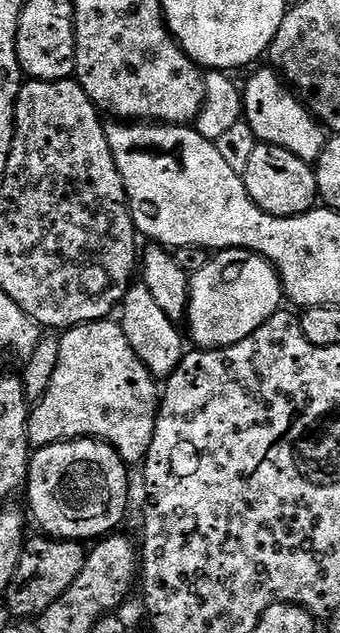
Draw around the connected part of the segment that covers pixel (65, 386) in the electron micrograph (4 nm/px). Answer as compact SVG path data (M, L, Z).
M104 319L90 321L87 325L76 325L59 337L59 346L61 355L57 359L53 383L49 383L49 391L34 404L31 411L29 439L32 446L40 449L58 441L94 439L112 445L119 452L119 458L128 466L138 466L146 461L147 452L153 443L155 421L159 418L161 389L156 376L134 353L120 322L115 319Z

